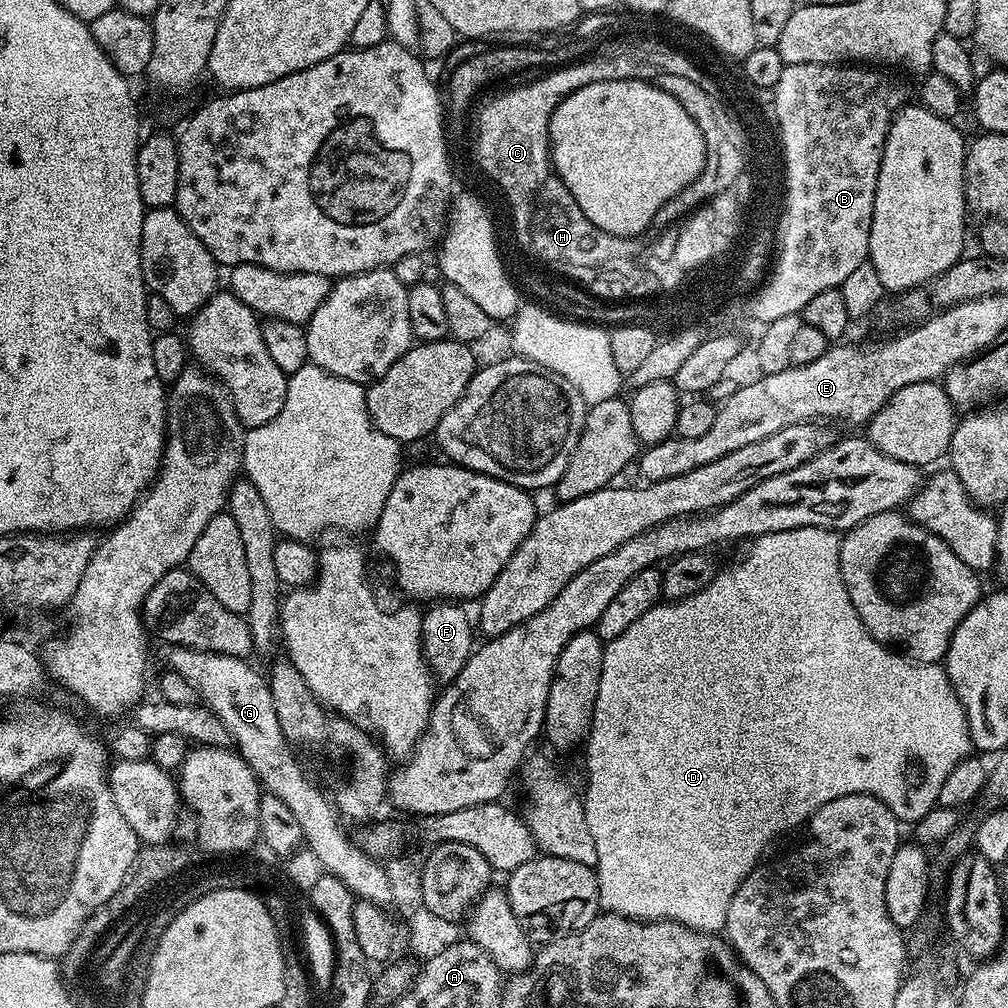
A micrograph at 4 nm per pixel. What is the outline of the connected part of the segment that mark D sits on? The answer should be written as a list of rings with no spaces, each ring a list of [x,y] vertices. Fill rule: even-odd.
[[[795,528],[785,532],[771,532],[765,536],[757,536],[747,545],[748,553],[741,558],[737,564],[732,564],[729,568],[721,567],[717,571],[716,577],[698,594],[688,597],[687,600],[675,602],[661,602],[655,608],[651,608],[626,634],[618,638],[607,641],[602,658],[602,678],[598,682],[598,698],[594,702],[594,714],[592,715],[592,725],[588,727],[586,737],[586,749],[588,753],[584,756],[584,764],[588,767],[588,785],[582,788],[582,799],[584,801],[584,813],[586,814],[586,826],[590,826],[590,838],[594,838],[594,846],[598,850],[598,862],[596,863],[596,881],[600,891],[600,906],[605,913],[618,916],[629,916],[631,920],[641,922],[651,922],[653,920],[673,920],[679,924],[685,924],[688,928],[693,928],[695,932],[706,932],[716,934],[723,929],[726,922],[726,910],[730,910],[730,898],[738,890],[738,886],[745,880],[753,868],[761,863],[760,855],[764,852],[764,847],[771,842],[775,836],[780,836],[783,832],[788,832],[791,828],[807,825],[808,819],[826,802],[834,802],[834,798],[842,798],[846,794],[870,794],[874,798],[881,800],[886,807],[894,813],[896,819],[901,822],[915,822],[921,820],[930,810],[937,807],[938,790],[942,790],[942,782],[946,782],[946,774],[958,766],[964,757],[973,751],[970,730],[968,729],[968,719],[964,713],[962,702],[956,696],[956,691],[952,688],[952,683],[948,677],[948,672],[943,663],[939,664],[918,664],[907,656],[885,646],[872,637],[870,630],[858,618],[858,610],[854,610],[854,602],[850,602],[850,594],[844,585],[844,579],[840,573],[840,541],[841,537],[830,528]],[[917,760],[920,763],[920,781],[915,784],[908,777],[908,763]]]

